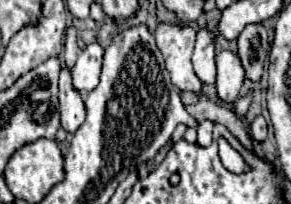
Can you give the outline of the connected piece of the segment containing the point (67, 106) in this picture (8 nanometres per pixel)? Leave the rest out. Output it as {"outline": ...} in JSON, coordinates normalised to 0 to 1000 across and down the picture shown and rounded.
{"outline":[[[220,314],[213,353],[206,353],[206,569],[213,569],[213,627],[241,657],[254,657],[289,569],[296,569],[296,529],[289,529],[289,490],[275,471],[275,451],[247,422],[247,343]]]}

